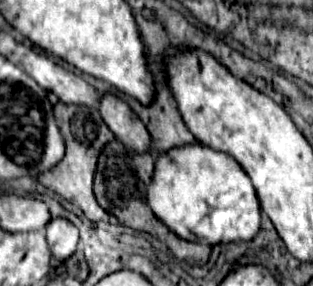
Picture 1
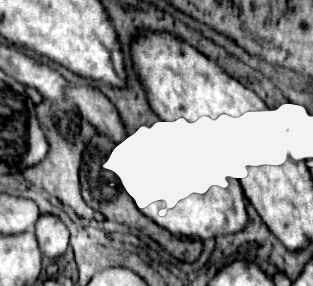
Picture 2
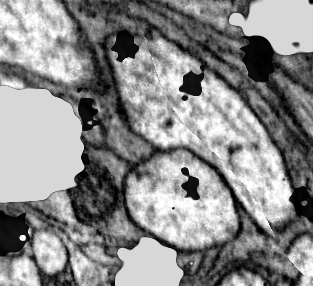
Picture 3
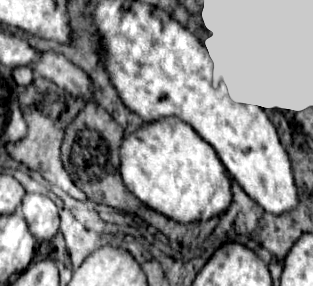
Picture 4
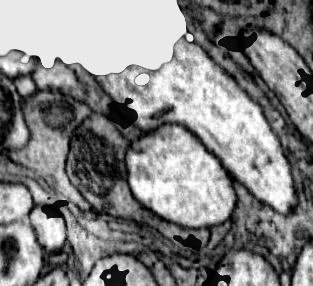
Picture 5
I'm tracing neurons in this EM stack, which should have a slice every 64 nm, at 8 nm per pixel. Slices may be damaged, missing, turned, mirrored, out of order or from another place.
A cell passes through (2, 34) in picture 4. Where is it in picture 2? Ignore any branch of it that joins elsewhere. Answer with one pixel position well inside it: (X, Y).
(52, 86)

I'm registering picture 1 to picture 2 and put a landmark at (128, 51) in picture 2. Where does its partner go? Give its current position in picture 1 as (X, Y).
(142, 51)

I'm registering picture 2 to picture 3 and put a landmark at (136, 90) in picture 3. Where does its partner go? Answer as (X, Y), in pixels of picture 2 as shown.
(146, 73)

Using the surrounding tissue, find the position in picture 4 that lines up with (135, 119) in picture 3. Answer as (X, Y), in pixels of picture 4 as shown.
(136, 91)

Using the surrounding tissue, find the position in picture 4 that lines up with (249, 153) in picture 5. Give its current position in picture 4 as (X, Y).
(241, 143)

